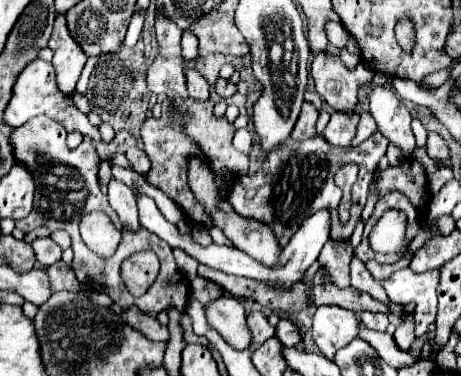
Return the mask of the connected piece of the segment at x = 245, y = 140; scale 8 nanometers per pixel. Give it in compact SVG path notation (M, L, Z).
M246 128L238 130L238 132L234 134L234 146L236 146L240 152L248 154L248 152L250 152L250 146L252 146L252 134L250 134Z

